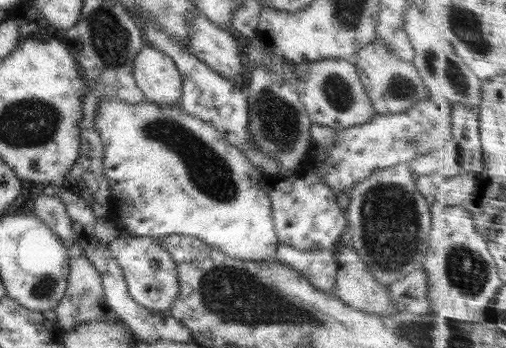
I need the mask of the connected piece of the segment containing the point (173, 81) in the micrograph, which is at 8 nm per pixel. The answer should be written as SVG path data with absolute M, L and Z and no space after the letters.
M149 45L142 47L135 56L132 73L146 101L179 106L182 76L167 54Z

